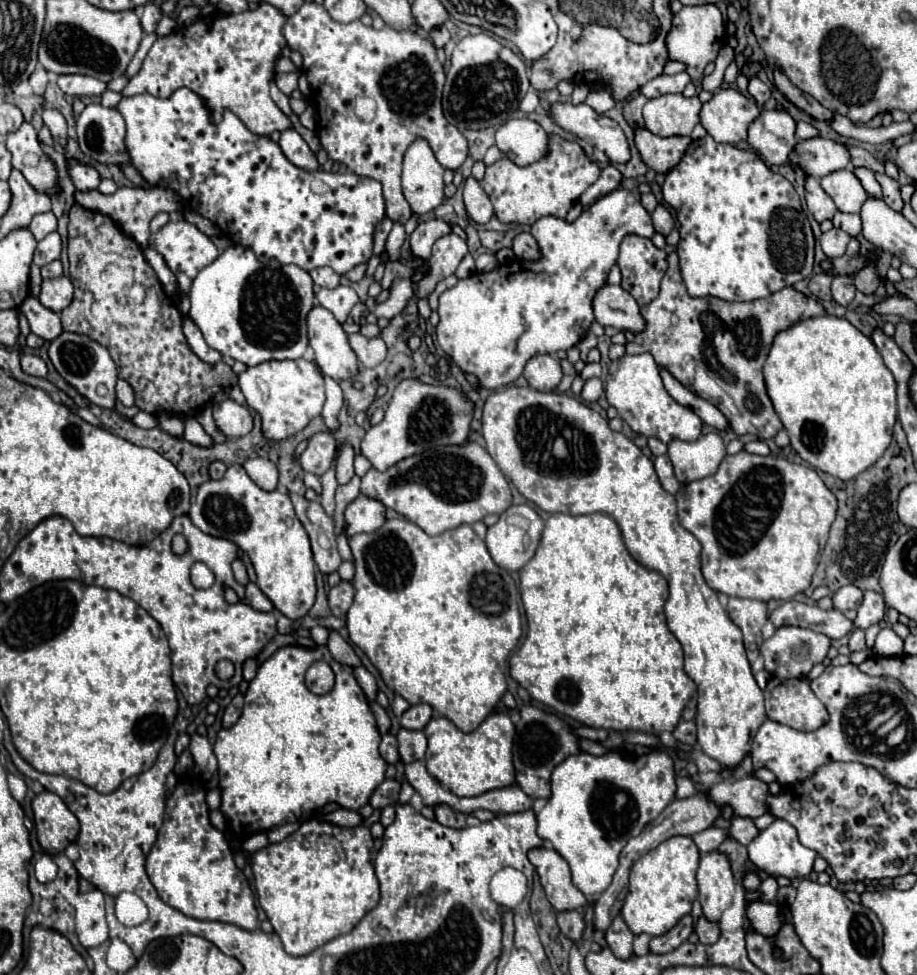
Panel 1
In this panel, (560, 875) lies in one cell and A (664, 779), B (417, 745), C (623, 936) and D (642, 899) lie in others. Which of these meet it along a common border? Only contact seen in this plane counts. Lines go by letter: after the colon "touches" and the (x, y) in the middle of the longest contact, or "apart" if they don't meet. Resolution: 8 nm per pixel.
A: touches (569, 870)
B: apart
C: apart
D: apart

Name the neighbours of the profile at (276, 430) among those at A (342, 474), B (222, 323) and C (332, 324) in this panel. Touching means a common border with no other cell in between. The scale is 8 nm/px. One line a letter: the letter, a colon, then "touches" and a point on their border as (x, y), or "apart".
A: apart
B: touches (275, 360)
C: touches (318, 368)

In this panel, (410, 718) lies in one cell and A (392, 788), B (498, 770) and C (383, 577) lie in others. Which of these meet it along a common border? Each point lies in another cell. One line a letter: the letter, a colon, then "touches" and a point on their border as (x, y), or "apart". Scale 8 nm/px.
A: apart
B: touches (427, 722)
C: touches (425, 703)

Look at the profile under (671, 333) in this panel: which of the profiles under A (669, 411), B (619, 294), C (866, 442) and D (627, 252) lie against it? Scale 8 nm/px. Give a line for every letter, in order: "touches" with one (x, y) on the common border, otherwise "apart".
A: touches (643, 353)
B: touches (643, 319)
C: touches (767, 358)
D: touches (660, 282)

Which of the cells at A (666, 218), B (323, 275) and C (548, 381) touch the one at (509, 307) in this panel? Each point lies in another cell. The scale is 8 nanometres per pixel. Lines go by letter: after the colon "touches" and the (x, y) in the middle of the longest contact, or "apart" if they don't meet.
A: touches (652, 222)
B: apart
C: touches (532, 357)

